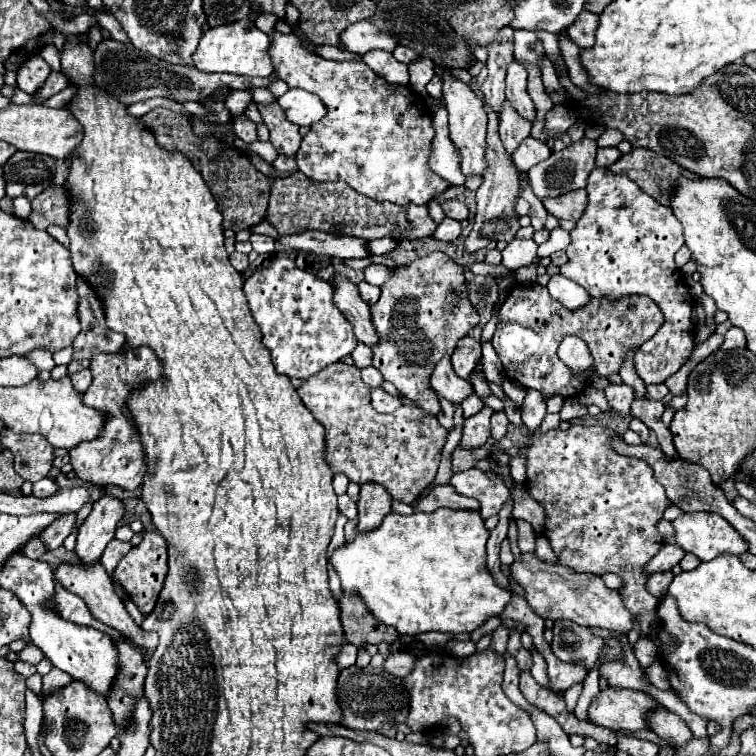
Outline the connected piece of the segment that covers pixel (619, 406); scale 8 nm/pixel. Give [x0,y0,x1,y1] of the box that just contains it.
[605,383,635,415]

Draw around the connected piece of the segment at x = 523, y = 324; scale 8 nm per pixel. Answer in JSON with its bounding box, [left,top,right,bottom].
[491,283,663,399]

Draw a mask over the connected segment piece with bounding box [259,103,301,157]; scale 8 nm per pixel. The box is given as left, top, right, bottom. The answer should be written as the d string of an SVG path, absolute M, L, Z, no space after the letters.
M273 103L273 105L259 105L259 113L265 121L265 125L271 131L271 143L277 149L279 155L285 157L295 157L301 145L301 135L299 135L299 127L289 123L283 115L283 109Z

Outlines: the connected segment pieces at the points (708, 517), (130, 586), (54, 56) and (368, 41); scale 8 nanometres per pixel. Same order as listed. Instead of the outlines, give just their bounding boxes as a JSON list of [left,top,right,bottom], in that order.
[[673,513,747,561],[113,531,167,615],[39,43,61,71],[341,21,397,55]]

